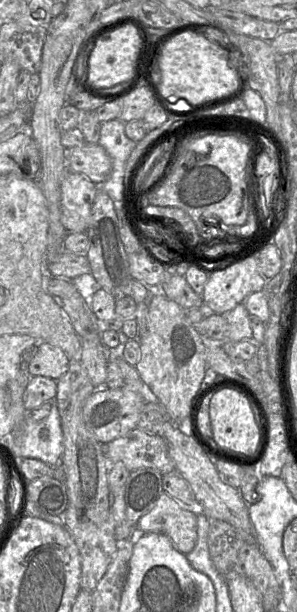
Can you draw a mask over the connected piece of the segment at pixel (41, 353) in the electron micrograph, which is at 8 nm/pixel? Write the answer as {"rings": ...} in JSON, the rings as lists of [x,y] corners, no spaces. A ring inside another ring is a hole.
{"rings":[[[39,342],[33,354],[27,358],[25,368],[30,376],[59,379],[68,369],[70,358],[58,347]]]}

